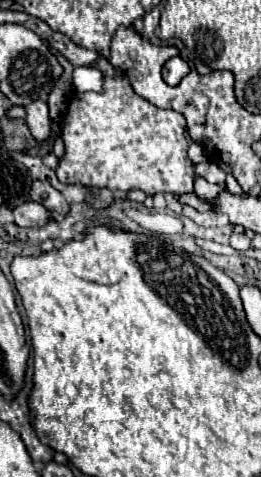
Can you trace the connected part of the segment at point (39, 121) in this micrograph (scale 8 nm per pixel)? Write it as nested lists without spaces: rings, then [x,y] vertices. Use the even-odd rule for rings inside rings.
[[[33,100],[33,104],[25,106],[25,112],[27,112],[27,126],[29,126],[31,134],[39,142],[43,142],[51,132],[51,118],[49,118],[49,110],[47,110],[47,102]]]

